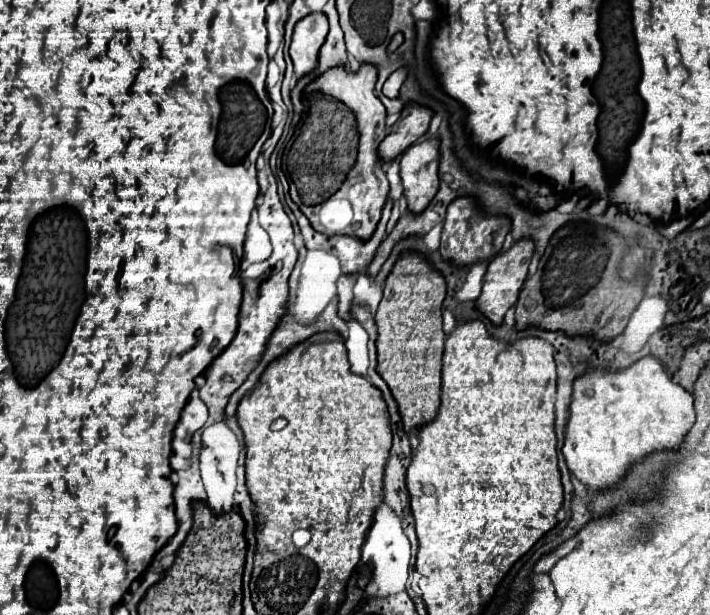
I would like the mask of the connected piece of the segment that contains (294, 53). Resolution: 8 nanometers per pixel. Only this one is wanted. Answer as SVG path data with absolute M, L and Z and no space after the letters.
M308 14L296 24L288 52L294 64L294 76L298 80L318 66L318 52L326 34L328 22L324 14Z

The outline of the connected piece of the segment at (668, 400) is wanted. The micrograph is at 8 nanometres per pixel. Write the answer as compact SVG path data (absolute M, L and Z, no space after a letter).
M646 356L622 372L604 372L594 370L584 374L574 382L574 394L570 404L570 422L566 428L566 442L562 448L568 470L576 480L580 480L588 490L608 490L618 484L628 470L658 450L678 450L686 434L694 424L692 394L688 394L680 384L676 384L664 366L654 358Z

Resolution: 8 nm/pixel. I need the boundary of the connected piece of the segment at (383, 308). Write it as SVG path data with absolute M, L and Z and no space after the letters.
M408 254L400 258L386 280L384 298L376 312L378 326L378 374L388 384L402 416L404 430L416 430L432 422L440 408L440 370L444 354L442 302L446 282L422 256Z

